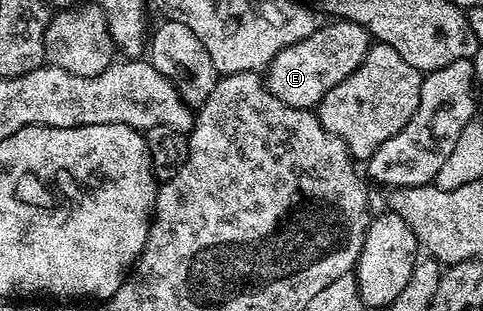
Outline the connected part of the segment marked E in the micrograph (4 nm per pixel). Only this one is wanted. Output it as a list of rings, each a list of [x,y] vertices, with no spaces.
[[[346,19],[330,21],[327,27],[319,31],[311,30],[303,40],[276,53],[264,71],[266,88],[272,97],[284,101],[284,105],[292,105],[296,109],[317,108],[328,89],[336,89],[344,77],[348,77],[362,64],[371,46],[370,34],[360,25],[349,23]]]

